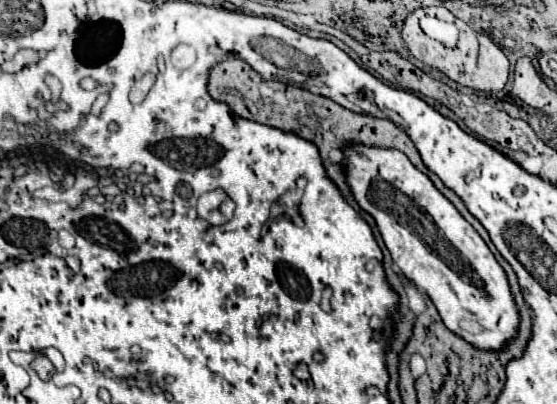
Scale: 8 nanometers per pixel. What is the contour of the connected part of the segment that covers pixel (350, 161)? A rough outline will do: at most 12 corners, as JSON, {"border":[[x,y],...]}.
{"border":[[345,147],[357,203],[447,329],[517,337],[507,273],[405,153]]}

